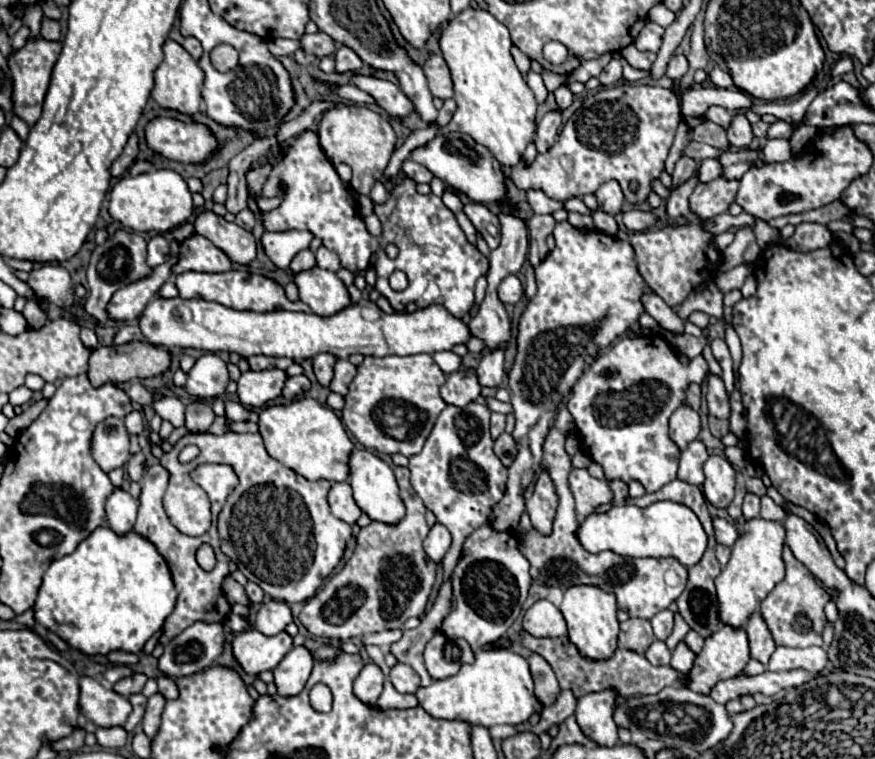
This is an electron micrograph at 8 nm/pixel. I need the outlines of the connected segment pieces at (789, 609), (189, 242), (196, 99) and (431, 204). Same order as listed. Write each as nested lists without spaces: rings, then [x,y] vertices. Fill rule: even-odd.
[[[784,547],[784,563],[786,563],[786,577],[762,601],[760,613],[766,625],[770,627],[776,645],[786,645],[786,647],[818,645],[822,647],[824,645],[822,629],[826,623],[824,605],[826,601],[830,601],[830,595],[812,577],[812,573],[808,573],[808,569],[800,561],[796,561],[796,557],[790,553],[788,547]]]
[[[194,233],[180,245],[180,261],[172,267],[172,275],[184,271],[206,271],[206,273],[222,273],[230,271],[232,263],[224,251],[220,251],[212,241]]]
[[[166,39],[162,51],[164,51],[164,59],[158,65],[158,69],[154,71],[152,99],[164,109],[174,109],[174,111],[180,111],[180,113],[194,115],[200,109],[200,101],[202,101],[200,87],[202,87],[202,81],[204,81],[204,73],[180,43]]]
[[[404,177],[394,185],[386,203],[374,203],[374,213],[382,223],[380,249],[376,251],[374,269],[376,269],[376,291],[386,297],[394,311],[402,313],[408,303],[416,303],[420,309],[426,305],[442,305],[452,317],[464,317],[474,303],[474,285],[476,281],[488,273],[490,263],[488,257],[482,255],[476,245],[472,245],[464,231],[460,229],[454,213],[442,203],[434,193],[420,195],[416,191],[416,183]],[[394,243],[398,247],[398,257],[388,259],[384,247]],[[392,271],[404,271],[408,277],[408,287],[404,291],[394,291],[388,283]],[[430,287],[438,287],[438,295],[434,299],[428,297]]]

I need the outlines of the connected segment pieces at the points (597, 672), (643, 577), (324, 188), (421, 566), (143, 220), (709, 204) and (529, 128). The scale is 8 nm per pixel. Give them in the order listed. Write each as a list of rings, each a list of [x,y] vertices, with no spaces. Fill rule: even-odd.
[[[524,629],[520,631],[520,643],[528,647],[530,651],[542,655],[554,669],[558,683],[562,689],[570,689],[576,697],[582,697],[592,691],[602,691],[606,687],[614,687],[622,697],[638,697],[638,695],[652,695],[662,691],[664,687],[672,685],[678,679],[678,673],[668,667],[654,667],[648,663],[644,655],[630,653],[628,649],[616,649],[610,659],[588,659],[582,657],[578,647],[568,637],[556,637],[556,639],[542,639],[542,637],[530,637]]]
[[[560,409],[556,415],[556,421],[546,437],[544,443],[544,459],[542,467],[550,475],[556,493],[558,493],[558,511],[554,519],[554,531],[550,537],[542,537],[538,531],[528,531],[522,537],[520,549],[524,557],[530,561],[530,573],[534,581],[538,579],[540,583],[546,585],[558,585],[562,589],[570,585],[598,585],[604,591],[610,591],[618,599],[618,607],[624,609],[630,617],[642,617],[642,619],[652,619],[658,611],[668,609],[684,591],[686,581],[688,581],[688,569],[678,563],[672,557],[662,557],[662,559],[636,559],[636,557],[622,557],[612,551],[602,551],[598,555],[588,553],[582,543],[578,541],[578,519],[574,513],[574,495],[570,493],[568,487],[568,475],[572,469],[572,459],[564,449],[564,439],[566,433],[574,427],[574,419],[568,413],[568,409]],[[670,573],[678,575],[676,581],[668,579]]]
[[[306,131],[296,137],[292,145],[286,147],[280,161],[270,171],[266,185],[262,187],[262,197],[276,197],[280,193],[280,181],[286,185],[286,197],[282,205],[274,211],[260,213],[260,221],[266,231],[290,231],[304,229],[314,237],[322,239],[322,245],[338,253],[340,265],[352,273],[366,271],[372,263],[374,251],[378,249],[378,239],[366,229],[364,219],[358,215],[358,199],[348,183],[344,183],[324,155],[320,147],[320,137],[316,131]]]
[[[394,467],[394,475],[406,515],[396,525],[372,521],[360,529],[354,555],[344,569],[330,577],[324,589],[306,601],[300,621],[316,637],[346,641],[366,633],[402,629],[406,619],[426,613],[428,597],[436,581],[436,565],[428,561],[422,549],[422,541],[430,531],[426,525],[426,507],[410,485],[410,471],[406,467]]]
[[[160,169],[160,171],[142,173],[138,177],[118,179],[110,193],[108,211],[112,219],[120,221],[124,227],[132,231],[168,233],[192,217],[194,203],[192,203],[192,193],[186,185],[186,179],[176,171]]]
[[[718,177],[710,183],[700,183],[690,195],[690,209],[702,219],[712,219],[728,211],[738,193],[738,181],[726,181]]]
[[[468,7],[462,13],[452,15],[442,27],[438,45],[450,67],[454,101],[458,103],[452,121],[440,127],[438,135],[466,133],[484,145],[504,167],[516,165],[522,159],[526,145],[534,139],[534,117],[538,105],[524,77],[516,69],[510,53],[512,39],[506,25],[480,7]]]

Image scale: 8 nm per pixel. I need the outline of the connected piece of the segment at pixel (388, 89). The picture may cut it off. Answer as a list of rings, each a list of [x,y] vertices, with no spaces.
[[[354,75],[352,83],[370,93],[376,103],[390,115],[396,115],[396,117],[406,117],[414,111],[414,105],[412,101],[400,91],[398,85],[390,83],[390,81],[382,81],[382,79],[376,79],[376,77],[362,77],[362,75]]]

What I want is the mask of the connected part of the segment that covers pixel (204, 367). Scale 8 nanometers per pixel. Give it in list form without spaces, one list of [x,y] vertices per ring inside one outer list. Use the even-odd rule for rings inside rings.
[[[204,355],[188,373],[186,391],[198,399],[212,399],[224,395],[228,385],[226,363],[218,355]]]

